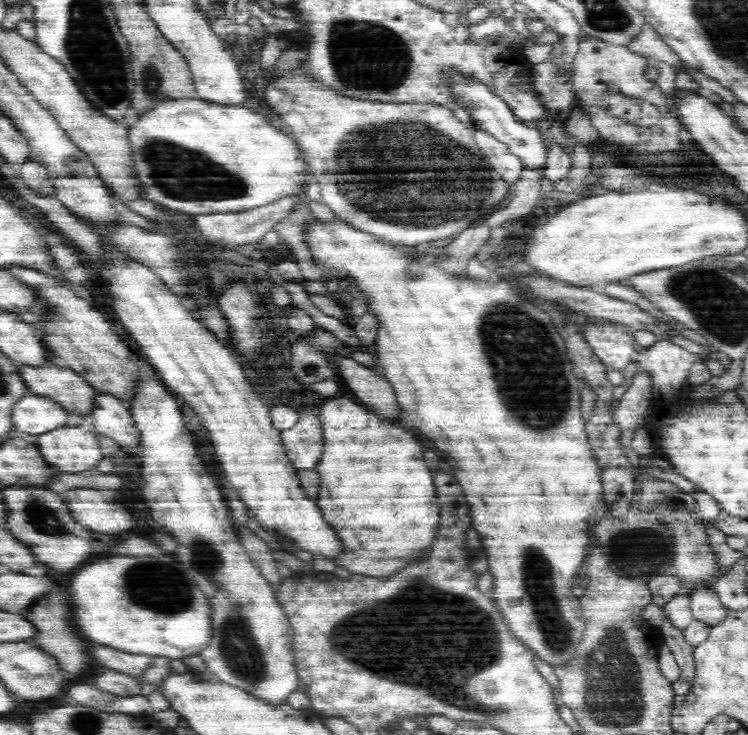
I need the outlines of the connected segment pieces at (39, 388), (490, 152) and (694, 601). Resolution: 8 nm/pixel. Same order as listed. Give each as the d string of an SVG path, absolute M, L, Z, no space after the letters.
M21 366L21 373L32 394L51 398L61 408L90 416L97 405L97 390L82 375L68 368Z
M477 129L473 138L484 156L489 160L491 167L504 181L514 184L520 180L524 166L516 156L510 153L506 144L500 142L494 136Z
M710 585L696 588L690 598L690 605L694 619L712 626L721 625L730 614L730 610L722 604L720 595Z

